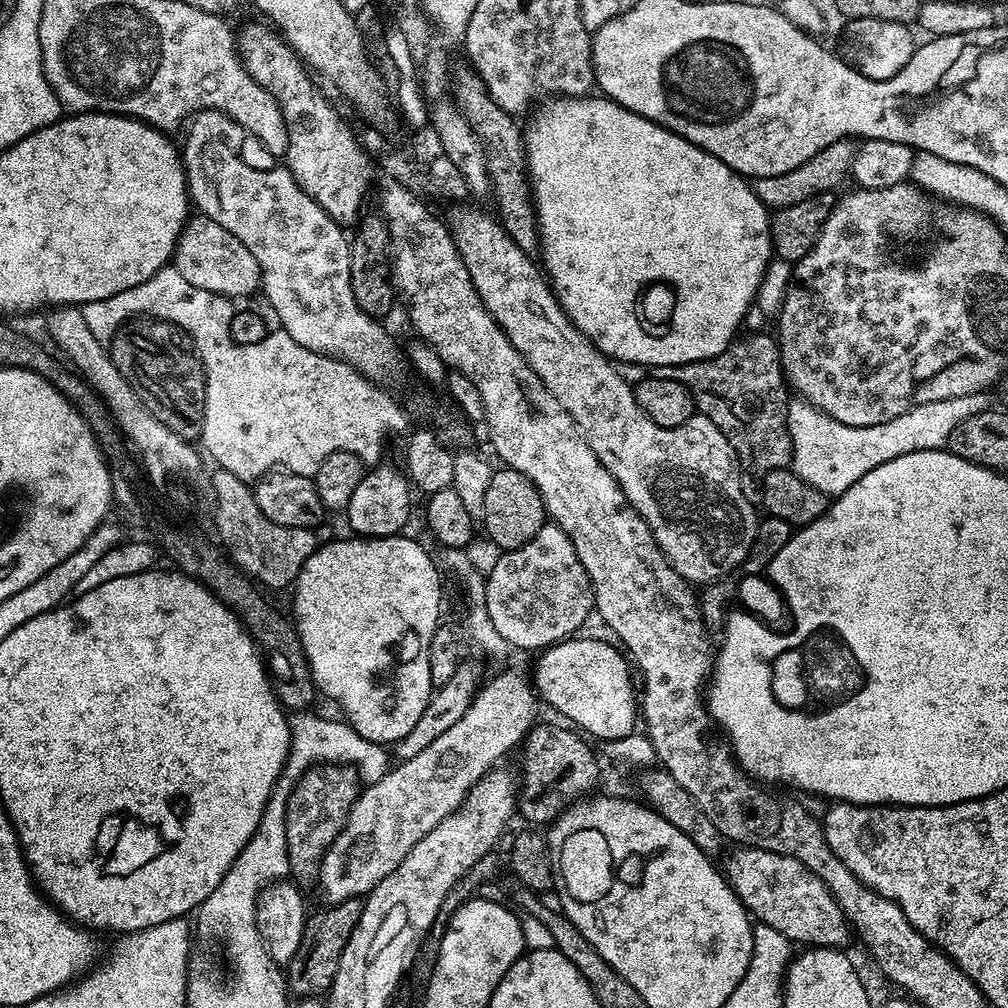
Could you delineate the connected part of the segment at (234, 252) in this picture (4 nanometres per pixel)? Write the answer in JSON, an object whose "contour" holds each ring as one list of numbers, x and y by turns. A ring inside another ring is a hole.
{"contour":[[189,215,176,244,174,265,178,274,182,274,191,286,213,294,237,298,248,296,255,288,257,291,261,287,260,267,254,254,250,254,250,250,246,250,246,246,242,246,242,242,238,242,230,230,222,230,222,226,218,226,218,222,209,216]]}

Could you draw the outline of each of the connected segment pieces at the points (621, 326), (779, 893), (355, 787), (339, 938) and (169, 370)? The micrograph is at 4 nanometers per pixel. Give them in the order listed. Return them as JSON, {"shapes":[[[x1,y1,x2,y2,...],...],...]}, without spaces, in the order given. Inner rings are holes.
{"shapes":[[[603,94,552,98,541,103,531,116,532,121,529,122,528,129,527,126,523,129,522,135,524,153,528,155,532,200,536,203,536,220,540,224,539,255,544,256,543,271,551,283,557,302,570,318,570,322,574,322,576,329,590,340,603,356,621,365,674,366,709,360,725,352,733,340,737,339,741,331,740,323,743,322,748,307,753,307,762,274,774,256,770,212,756,196,755,187,740,173,726,166,726,162,714,158,714,154,694,146,669,128,663,128,653,120,634,114,626,106,609,100]],[[737,847,736,852,728,856,728,868,726,867,726,879,730,887,736,892,736,897,743,902,744,907,759,923,766,926,774,926,778,934,782,934,787,940,800,946,815,946,817,948,845,947,844,943,850,936,850,925,844,911,838,906,838,902,832,896,832,891,802,862,798,862,792,856,783,856,777,852,767,852,765,848]],[[339,764,317,766,296,784,290,802,286,806,286,846,292,867,291,875,297,881,308,880,320,871,320,860,334,838,344,829,348,812,352,809,362,781,351,767]],[[359,899,344,900,340,904,325,907,325,912,316,912,313,916,311,913,305,919,298,954,294,954,294,958,286,966,288,987,297,997,316,998,331,988,338,962,342,958,342,950,346,950,346,942,350,942,354,926,358,926,361,907]],[[137,318,116,332,110,343,114,366,130,382,142,402,162,422,189,442,199,441,204,430,203,362,196,354,191,337,178,325,164,320]]]}

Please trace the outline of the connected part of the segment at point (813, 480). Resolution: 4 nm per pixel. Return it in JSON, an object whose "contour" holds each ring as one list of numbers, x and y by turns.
{"contour":[[975,392,962,398,915,404,906,414,898,414,898,418,890,418,890,422,878,426,846,426,796,398,790,404,790,420,793,425,800,424,798,456,804,459,804,480,810,482,814,490,822,490,830,498,839,498,862,478,862,474,870,474,874,466,882,466,882,462,890,462,890,458,902,458,902,454,943,449,950,434,954,434,954,426,966,422,966,418,974,414,991,411,988,396]]}

